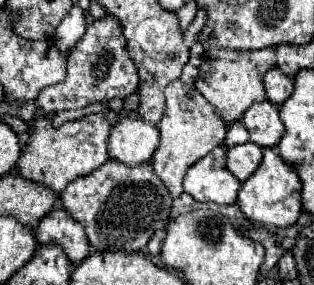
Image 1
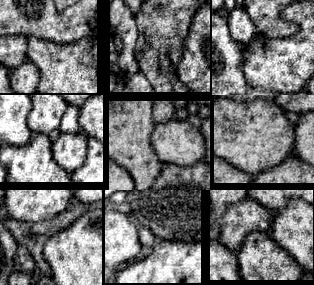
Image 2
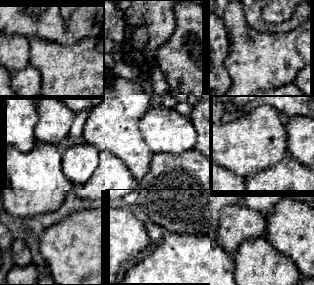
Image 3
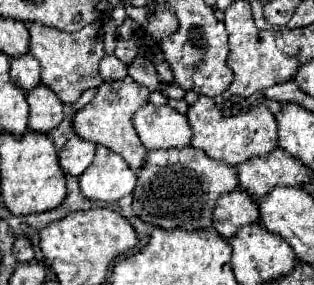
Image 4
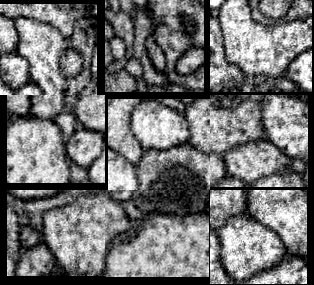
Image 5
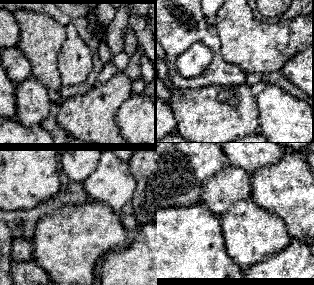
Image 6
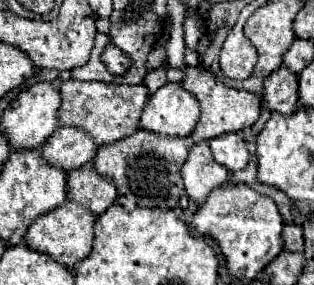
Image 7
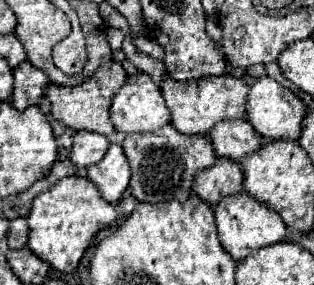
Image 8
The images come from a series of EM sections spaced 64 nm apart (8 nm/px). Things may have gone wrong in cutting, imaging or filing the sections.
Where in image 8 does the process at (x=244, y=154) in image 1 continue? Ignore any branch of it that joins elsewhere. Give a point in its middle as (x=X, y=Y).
(x=88, y=148)

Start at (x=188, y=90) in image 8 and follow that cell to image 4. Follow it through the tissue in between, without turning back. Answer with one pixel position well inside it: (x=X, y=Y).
(x=232, y=139)

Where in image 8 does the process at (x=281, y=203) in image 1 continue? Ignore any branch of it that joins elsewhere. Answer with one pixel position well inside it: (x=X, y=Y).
(x=18, y=149)

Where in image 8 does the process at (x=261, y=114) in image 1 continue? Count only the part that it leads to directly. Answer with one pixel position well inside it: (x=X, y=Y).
(x=29, y=82)

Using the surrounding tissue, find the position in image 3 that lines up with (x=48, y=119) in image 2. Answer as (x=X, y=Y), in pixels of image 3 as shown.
(x=56, y=132)

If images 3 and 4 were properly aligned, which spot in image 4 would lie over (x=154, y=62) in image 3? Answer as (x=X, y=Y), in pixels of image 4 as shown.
(x=162, y=61)

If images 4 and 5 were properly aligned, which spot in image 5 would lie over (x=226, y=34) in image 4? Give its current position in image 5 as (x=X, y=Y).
(x=223, y=30)

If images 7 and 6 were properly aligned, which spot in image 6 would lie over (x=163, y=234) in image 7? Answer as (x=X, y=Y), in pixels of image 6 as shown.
(x=150, y=242)

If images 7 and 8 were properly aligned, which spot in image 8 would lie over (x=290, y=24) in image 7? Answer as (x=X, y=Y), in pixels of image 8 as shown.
(x=23, y=24)

